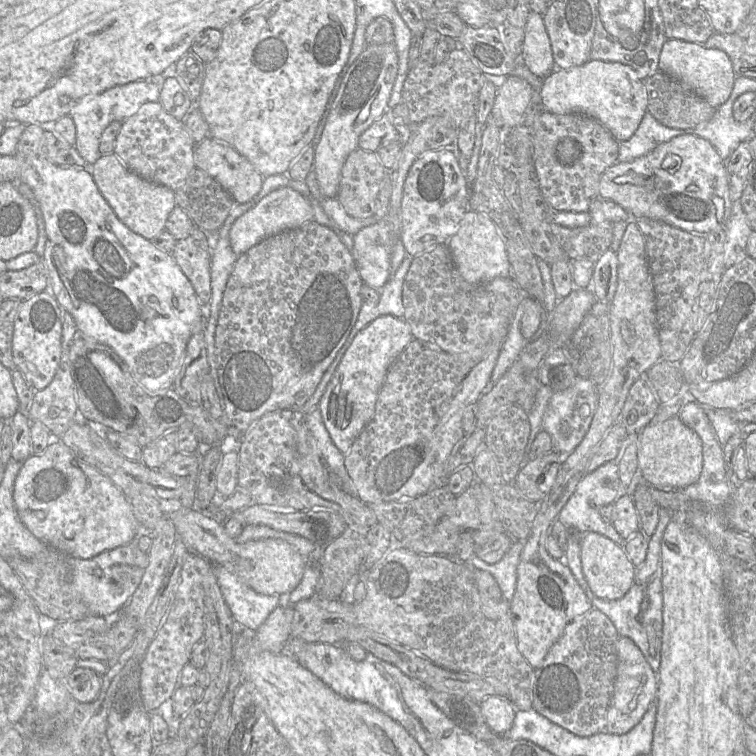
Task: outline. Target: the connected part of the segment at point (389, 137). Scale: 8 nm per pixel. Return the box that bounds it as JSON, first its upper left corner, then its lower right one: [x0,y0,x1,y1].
[358,110,401,152]

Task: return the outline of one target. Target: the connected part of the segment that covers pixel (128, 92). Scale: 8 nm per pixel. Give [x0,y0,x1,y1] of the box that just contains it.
[69,80,160,166]

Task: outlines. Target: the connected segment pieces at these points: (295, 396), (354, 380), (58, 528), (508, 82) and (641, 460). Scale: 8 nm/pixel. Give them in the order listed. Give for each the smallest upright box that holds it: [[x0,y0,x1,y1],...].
[[215,221,363,447],[319,315,412,455],[13,443,139,559],[491,75,535,130],[638,416,702,491]]

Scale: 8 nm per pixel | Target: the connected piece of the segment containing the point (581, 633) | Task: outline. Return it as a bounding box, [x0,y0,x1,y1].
[532,609,618,737]

